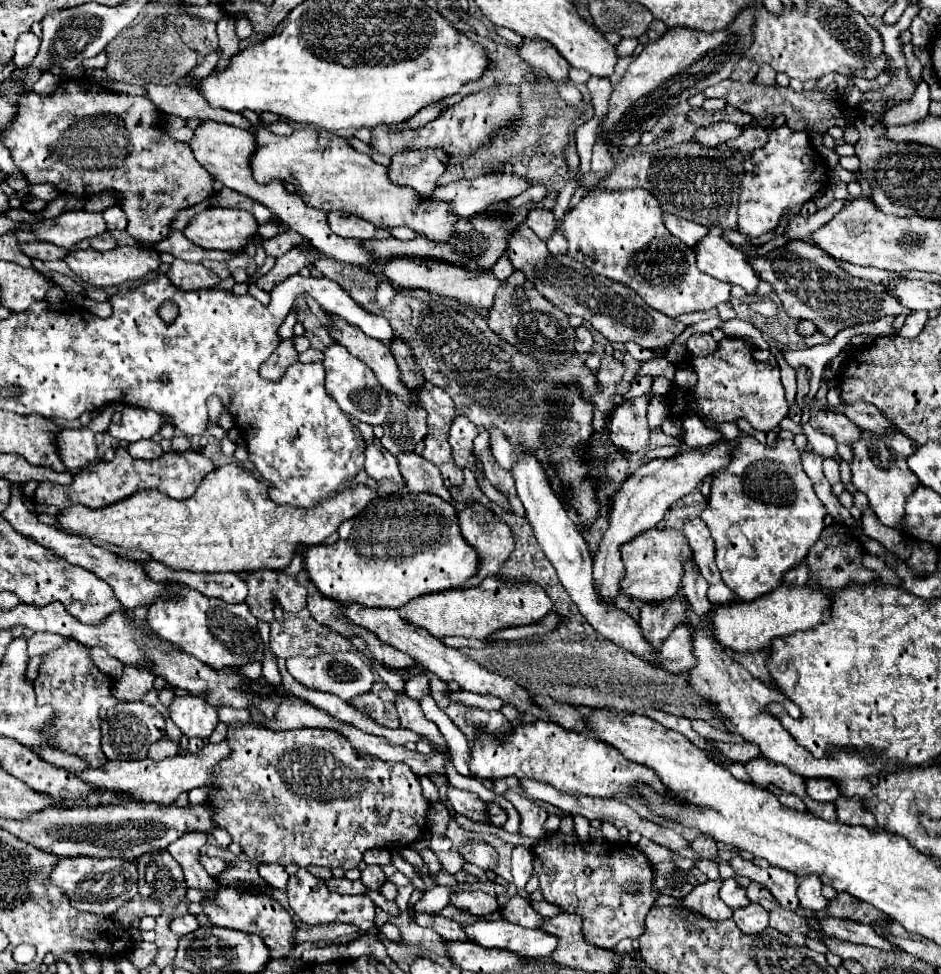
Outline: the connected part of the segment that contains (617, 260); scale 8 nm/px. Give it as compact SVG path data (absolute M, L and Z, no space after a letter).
M642 188L618 190L618 192L592 190L574 208L570 208L570 212L566 214L566 220L562 222L562 232L568 240L568 256L574 258L576 262L582 262L592 272L608 276L614 282L626 284L638 296L642 296L650 308L670 318L678 318L680 314L686 314L686 312L706 312L726 302L730 298L732 286L720 280L714 280L712 276L706 276L704 272L698 272L694 250L682 244L676 236L668 232L668 228L662 224L662 216L664 216L664 210L660 202Z

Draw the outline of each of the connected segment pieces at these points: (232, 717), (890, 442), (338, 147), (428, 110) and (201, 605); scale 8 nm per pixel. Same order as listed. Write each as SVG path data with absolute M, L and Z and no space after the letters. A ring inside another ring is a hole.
M216 706L216 710L218 710L218 716L220 716L220 720L222 722L226 722L226 724L232 724L232 722L252 722L252 724L256 724L254 720L250 720L250 714L246 714L246 710L236 710L236 708L218 708Z
M862 432L862 438L852 444L854 462L852 462L852 484L858 488L858 492L866 494L870 508L878 516L878 520L884 526L902 528L902 520L906 516L904 506L906 500L912 496L914 488L918 488L920 480L910 472L906 460L910 454L916 452L916 442L910 440L902 432L894 432L890 436L878 436L872 432Z
M258 126L256 142L258 150L252 156L252 172L256 182L290 182L308 206L324 212L346 210L376 224L376 228L406 226L434 244L446 244L458 234L466 236L474 232L472 216L454 216L454 212L450 212L450 204L430 204L428 198L418 196L414 190L390 182L386 166L374 162L368 154L354 150L344 138L332 132L306 126L294 130L290 136L276 136Z
M434 102L434 104L422 108L412 120L408 120L408 126L410 126L410 128L416 128L418 124L426 124L428 120L434 120L440 112L442 112L442 102Z
M182 588L174 600L178 602L158 600L148 608L148 626L160 638L176 644L212 668L244 666L264 660L264 642L258 634L258 620L246 604L228 604L192 588Z

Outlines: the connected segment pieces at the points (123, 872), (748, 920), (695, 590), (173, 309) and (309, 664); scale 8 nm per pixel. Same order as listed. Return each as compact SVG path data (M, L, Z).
M60 856L58 864L50 872L50 882L64 890L64 896L74 908L78 908L78 912L90 912L106 918L110 918L124 902L132 900L138 892L136 866L132 862L112 858L94 860L92 856Z
M748 904L746 908L734 910L732 920L744 934L758 934L768 926L768 912L760 904Z
M688 560L684 564L684 578L682 578L682 588L684 588L684 596L688 600L688 604L692 606L692 610L700 616L706 618L706 614L712 612L712 604L706 598L706 590L708 584L706 580L702 580L702 574L698 572L698 566L694 560Z
M164 302L158 310L158 314L165 322L173 322L178 315L178 308L173 302Z
M346 652L346 654L334 654L334 656L322 654L316 658L300 658L300 656L288 658L286 670L292 674L292 678L296 682L304 684L306 688L336 694L342 700L350 700L352 696L368 692L372 686L372 680L374 680L370 664L366 662L366 658L360 652Z

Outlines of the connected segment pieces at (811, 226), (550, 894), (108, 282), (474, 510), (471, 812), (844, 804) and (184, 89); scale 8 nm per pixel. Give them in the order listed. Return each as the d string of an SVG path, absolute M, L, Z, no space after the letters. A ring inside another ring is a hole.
M834 200L832 206L824 208L824 210L818 210L816 214L812 216L794 216L792 222L788 224L786 232L790 236L790 240L800 240L804 236L810 236L810 232L816 232L824 222L828 222L840 208L844 206L844 200Z
M546 834L532 850L534 854L534 874L540 880L540 888L544 892L544 900L562 906L566 912L580 914L584 918L584 936L590 944L600 948L614 948L622 938L638 938L644 930L644 918L658 896L658 890L650 888L654 878L652 864L648 858L626 842L588 842L582 844L574 834ZM590 866L592 874L586 876L584 868ZM624 882L636 882L636 890L624 890Z
M116 246L108 252L98 252L98 250L76 250L66 256L68 266L72 272L82 278L86 284L96 286L96 288L106 288L106 286L122 286L126 282L140 280L148 276L150 272L156 272L160 266L160 254L156 250L142 250L140 246Z
M474 504L470 508L464 508L462 512L458 512L458 526L460 532L464 536L464 540L480 554L478 556L478 572L464 584L464 586L478 586L484 578L494 576L500 568L500 564L508 558L508 554L514 550L514 538L510 528L498 518L494 516L488 508L484 508L482 504Z
M450 786L450 790L448 790L448 800L450 800L452 808L454 808L458 814L462 814L462 816L466 816L466 818L470 818L470 820L474 820L474 822L490 824L490 820L486 820L486 802L480 800L478 794L466 792L466 790L456 790L456 788Z
M844 796L836 802L838 808L838 822L842 824L852 824L852 826L870 826L876 828L874 816L862 808L862 800L846 800Z
M148 84L144 86L146 96L158 106L164 114L174 114L180 118L200 118L200 120L214 120L214 122L226 122L240 128L252 128L250 122L242 114L234 114L230 110L212 108L192 86L158 86Z

